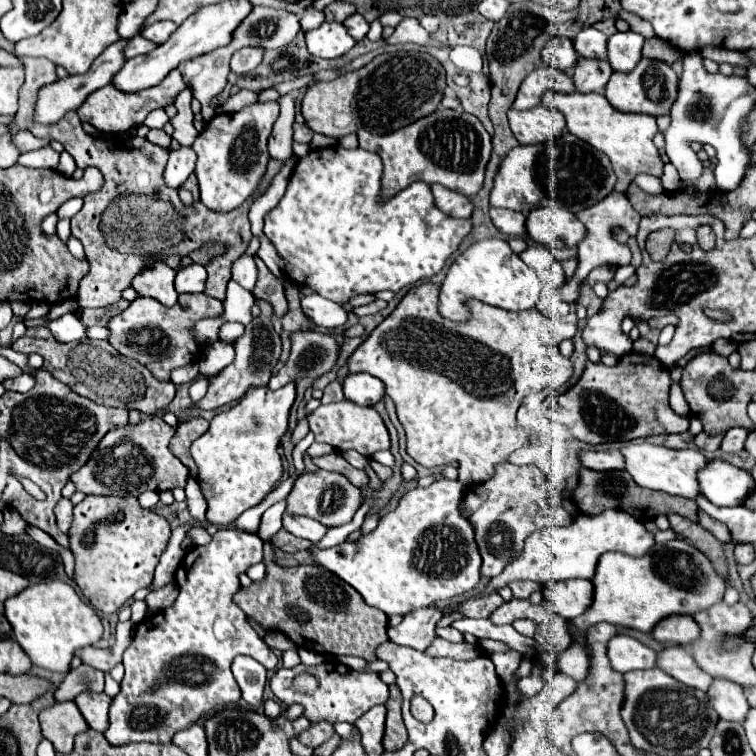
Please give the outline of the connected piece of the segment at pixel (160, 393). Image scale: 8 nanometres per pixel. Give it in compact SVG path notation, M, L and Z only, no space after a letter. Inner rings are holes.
M46 325L32 327L18 341L12 343L12 349L18 353L38 353L44 357L44 369L50 371L58 381L66 383L72 391L82 397L88 397L106 407L136 407L144 413L156 413L168 407L176 387L168 381L158 381L144 365L130 357L122 357L108 341L78 341L78 343L60 343L54 339Z

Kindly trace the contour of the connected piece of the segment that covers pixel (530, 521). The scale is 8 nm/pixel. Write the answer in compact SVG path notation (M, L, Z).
M500 463L494 467L494 475L488 481L468 487L464 503L470 511L468 519L476 529L476 543L482 555L482 577L492 579L500 575L502 569L522 551L524 539L536 529L570 523L570 515L562 507L556 509L550 505L548 497L554 493L556 489L538 467L516 467L512 463Z

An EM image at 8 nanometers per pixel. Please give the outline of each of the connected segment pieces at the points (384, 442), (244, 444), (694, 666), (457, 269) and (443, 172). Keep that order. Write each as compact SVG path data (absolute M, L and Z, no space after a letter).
M342 399L342 401L336 401L336 403L320 405L308 417L308 423L310 423L310 429L316 435L316 441L318 443L328 443L336 451L356 449L360 455L370 457L380 449L390 449L388 429L384 425L382 417L372 407L362 407L362 405L356 405L356 403L350 403L350 401Z
M294 383L270 391L254 387L232 409L218 413L210 429L194 441L192 457L198 465L198 483L208 503L206 519L214 525L232 525L246 509L258 505L282 477L278 445L288 429L288 413L294 403Z
M674 645L674 647L666 647L666 649L658 651L656 665L664 673L668 673L670 677L674 677L676 681L680 681L688 687L694 687L700 691L706 691L710 687L712 677L698 667L698 663L692 659L692 655L684 647Z
M482 239L470 245L456 261L452 263L446 279L440 285L440 303L438 313L444 319L454 323L464 323L470 319L468 301L478 299L486 305L496 305L508 311L524 311L534 309L540 299L542 281L534 269L524 265L524 261L512 253L508 241L504 239Z
M444 107L430 117L422 117L388 135L372 135L360 129L358 141L362 149L374 151L382 157L382 195L386 199L394 197L414 181L424 181L428 185L440 183L452 191L474 197L482 189L484 169L492 151L488 131L474 115Z

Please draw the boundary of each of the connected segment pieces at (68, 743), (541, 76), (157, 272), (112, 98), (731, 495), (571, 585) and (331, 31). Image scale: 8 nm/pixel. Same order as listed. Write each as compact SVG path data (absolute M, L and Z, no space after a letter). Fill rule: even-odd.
M72 701L54 703L40 711L38 721L42 725L44 737L54 745L56 751L68 753L74 745L74 737L86 731L86 721Z
M542 63L538 69L534 69L522 81L512 109L530 109L534 105L540 105L542 95L550 89L570 93L570 91L574 91L574 83L572 83L572 77L568 73L558 71L558 69Z
M154 263L152 267L142 269L132 279L130 287L142 297L152 297L162 305L170 307L178 299L178 293L174 289L174 277L176 277L176 271L170 269L166 263Z
M172 69L164 81L160 85L154 85L150 89L144 89L144 91L138 91L138 93L118 93L112 85L106 85L98 91L94 91L84 103L82 107L78 109L78 115L84 123L90 123L94 125L98 131L102 133L124 133L128 131L130 127L136 127L136 125L142 125L146 115L158 107L166 107L166 105L172 105L176 95L186 89L186 83L180 75L178 69Z
M710 459L706 467L698 471L698 485L700 493L720 507L742 505L754 491L752 475L722 459Z
M588 579L552 581L544 587L544 605L562 619L570 621L588 609L592 591L594 587Z
M324 21L318 29L306 31L306 47L312 55L322 59L336 59L354 47L354 39L348 35L342 23Z

